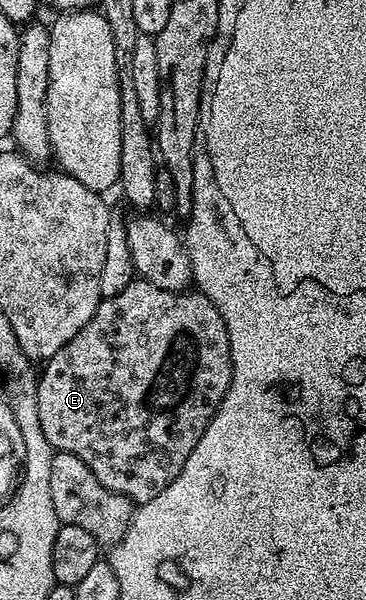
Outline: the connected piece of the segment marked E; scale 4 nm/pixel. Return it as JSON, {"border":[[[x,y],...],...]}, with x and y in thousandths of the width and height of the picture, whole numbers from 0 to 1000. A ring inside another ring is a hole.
{"border":[[[363,467],[322,487],[322,493],[276,500],[235,547],[117,605],[98,632],[104,700],[145,752],[213,760],[224,773],[268,793],[268,807],[301,813],[301,820],[344,827],[363,840],[407,837],[432,827],[432,820],[459,815],[486,787],[497,787],[508,760],[530,753],[530,740],[552,733],[552,720],[563,720],[585,687],[607,673],[628,647],[631,625],[617,540],[579,502],[536,487],[456,483],[391,467]],[[328,542],[363,543],[383,557],[363,560],[352,577],[331,580],[325,603],[295,555]],[[325,610],[339,617],[404,617],[407,627],[426,630],[426,650],[410,652],[396,663],[383,657],[306,650],[303,617]]]}

